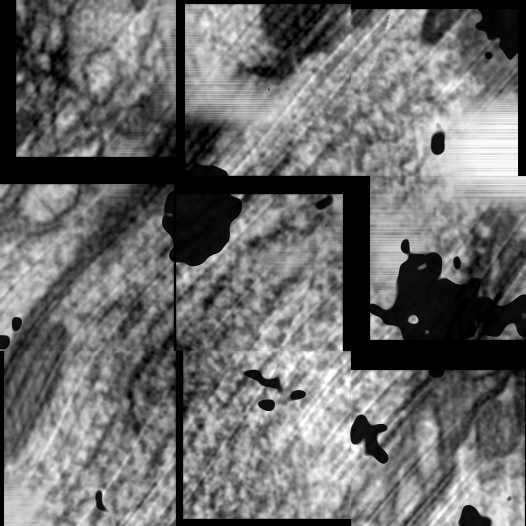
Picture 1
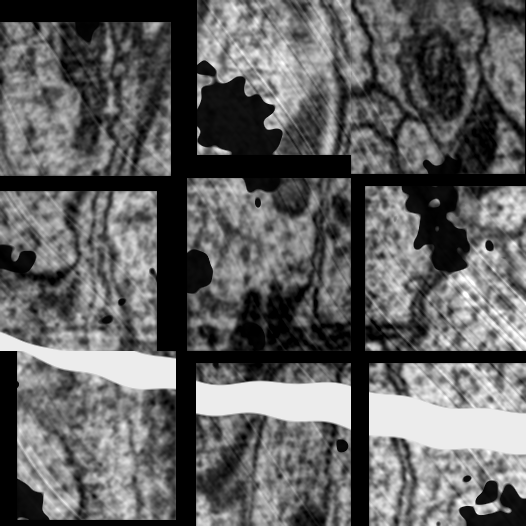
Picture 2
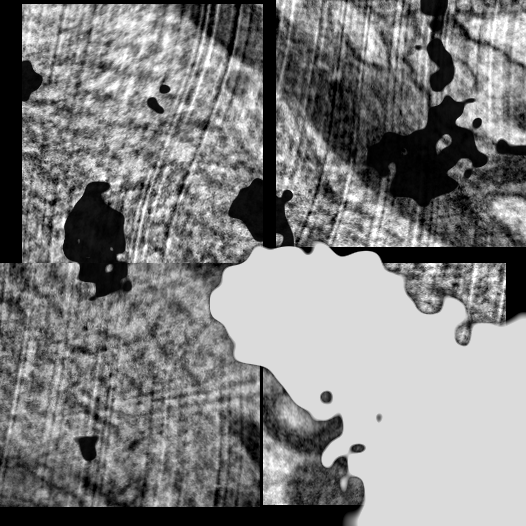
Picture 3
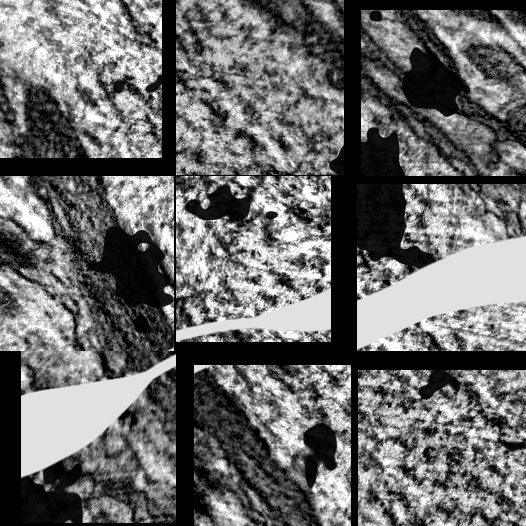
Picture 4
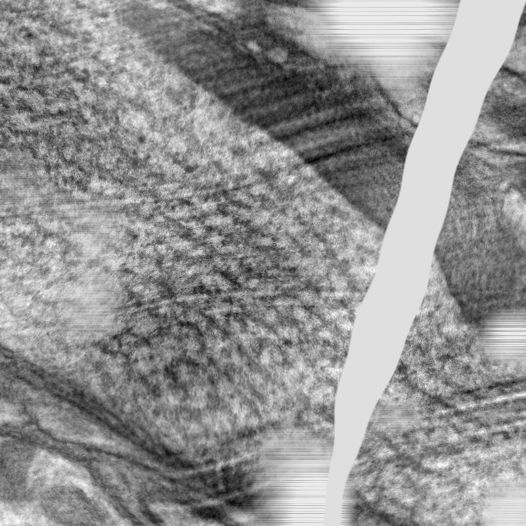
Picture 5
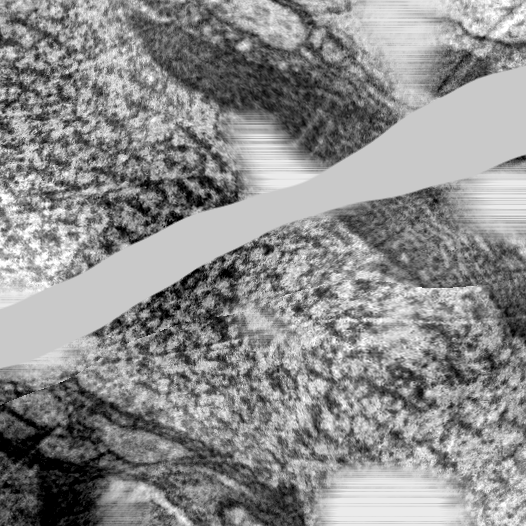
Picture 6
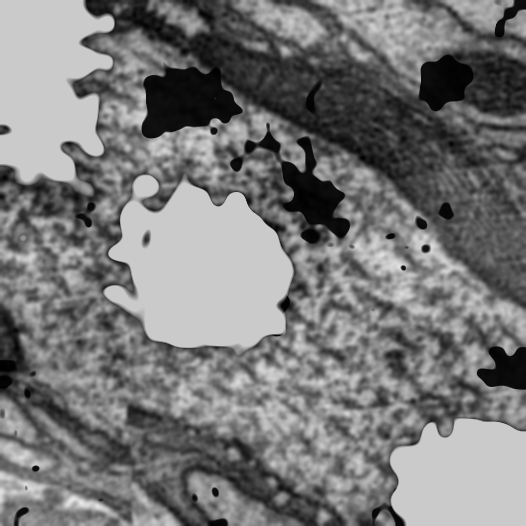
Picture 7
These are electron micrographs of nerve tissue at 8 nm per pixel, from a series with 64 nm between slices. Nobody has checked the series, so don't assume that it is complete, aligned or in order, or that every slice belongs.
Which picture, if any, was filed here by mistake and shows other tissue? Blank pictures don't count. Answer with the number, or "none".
2

